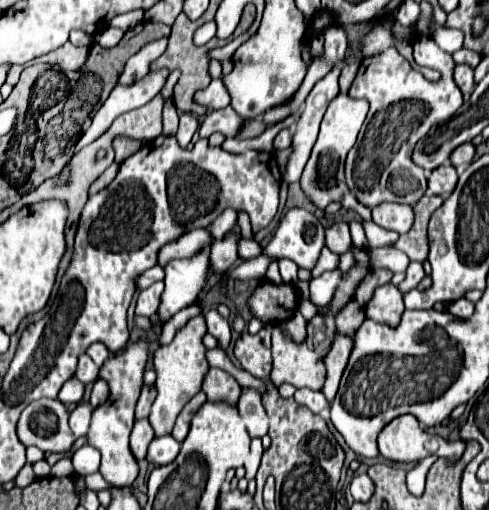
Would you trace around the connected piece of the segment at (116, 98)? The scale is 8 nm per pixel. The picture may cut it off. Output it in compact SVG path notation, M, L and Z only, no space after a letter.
M159 70L155 74L149 74L141 82L135 82L133 86L115 86L113 92L109 94L109 98L97 110L89 130L75 144L74 153L87 146L89 142L93 142L97 136L101 136L119 114L141 108L143 104L151 102L161 92L165 78L167 78L167 70Z

